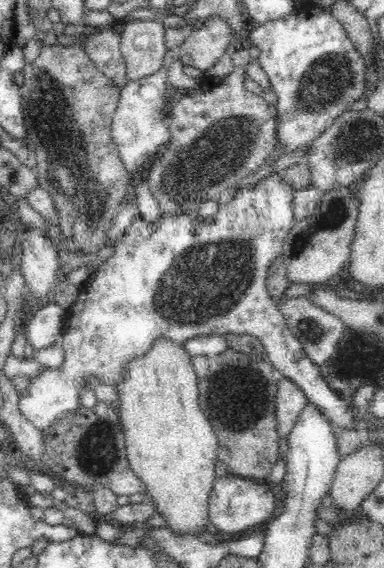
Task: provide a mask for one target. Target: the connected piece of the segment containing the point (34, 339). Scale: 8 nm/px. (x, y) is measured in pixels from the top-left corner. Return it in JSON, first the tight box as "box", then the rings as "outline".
{"box":[22,302,66,349],"outline":[[[45,302],[26,319],[22,328],[33,349],[50,348],[61,341],[66,311],[55,302]]]}

